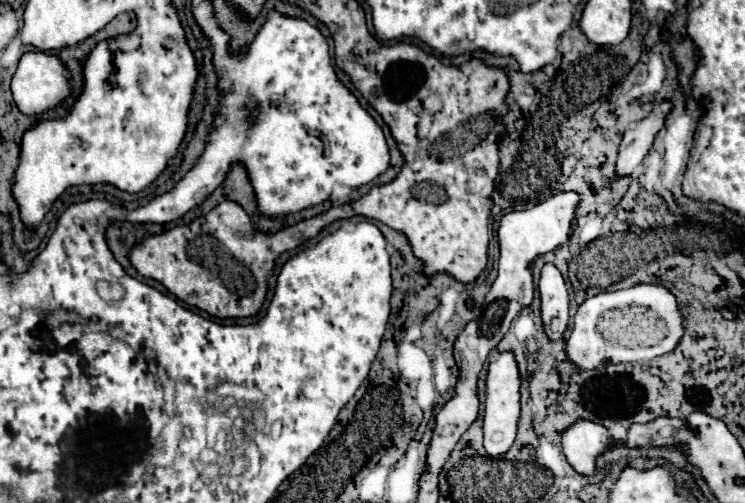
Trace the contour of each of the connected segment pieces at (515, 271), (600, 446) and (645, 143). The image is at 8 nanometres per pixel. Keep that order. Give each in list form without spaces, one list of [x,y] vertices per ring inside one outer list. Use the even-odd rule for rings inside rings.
[[[561,192],[551,196],[549,200],[521,212],[505,214],[499,226],[499,274],[487,294],[489,304],[491,298],[505,298],[505,296],[527,296],[533,298],[533,270],[531,264],[539,256],[549,254],[551,250],[563,246],[571,236],[571,222],[575,220],[579,208],[579,194],[577,192]]]
[[[577,420],[565,432],[565,456],[567,462],[583,476],[597,470],[597,458],[609,450],[613,444],[611,434],[601,424],[591,424],[589,420]]]
[[[659,100],[651,114],[637,122],[633,128],[629,128],[623,134],[621,148],[619,148],[619,158],[617,158],[617,174],[627,176],[631,174],[647,156],[649,148],[655,142],[657,132],[665,126],[665,118],[673,110],[669,100]]]

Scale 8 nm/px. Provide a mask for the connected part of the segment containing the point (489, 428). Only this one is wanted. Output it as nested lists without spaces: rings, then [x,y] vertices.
[[[501,352],[499,356],[493,356],[487,370],[487,402],[483,418],[485,448],[491,456],[501,456],[509,452],[509,448],[515,442],[515,428],[519,424],[519,390],[521,390],[521,374],[515,354]]]

